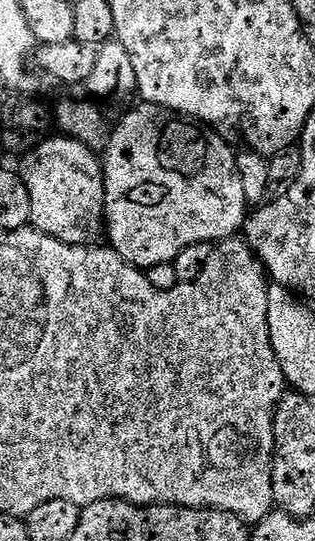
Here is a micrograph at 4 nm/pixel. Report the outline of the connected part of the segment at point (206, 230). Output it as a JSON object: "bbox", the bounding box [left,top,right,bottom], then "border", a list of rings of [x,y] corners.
{"bbox":[103,104,247,271],"border":[[[142,104],[138,107],[130,108],[124,117],[116,122],[115,128],[110,132],[109,144],[103,150],[103,168],[105,171],[105,224],[107,226],[108,244],[117,252],[122,259],[129,264],[137,266],[138,269],[146,271],[153,265],[176,262],[177,256],[184,251],[188,245],[201,245],[204,241],[220,243],[234,235],[242,232],[247,220],[247,204],[244,197],[242,180],[239,171],[236,169],[238,154],[234,146],[225,138],[217,134],[217,130],[202,125],[192,119],[186,119],[170,109],[164,109],[158,105]]]}

